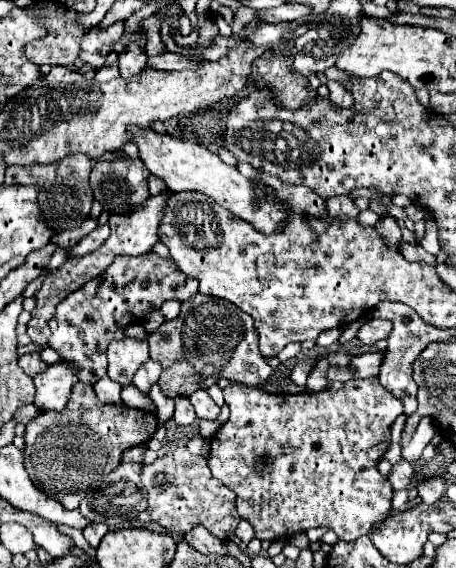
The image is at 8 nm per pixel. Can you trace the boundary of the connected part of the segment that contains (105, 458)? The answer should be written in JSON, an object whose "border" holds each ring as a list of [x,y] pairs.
{"border":[[[76,383],[64,413],[40,413],[26,425],[26,471],[38,489],[50,493],[68,509],[76,509],[86,495],[86,489],[114,471],[128,447],[146,443],[154,435],[156,425],[154,413],[132,409],[122,403],[106,405],[96,397],[92,385]]]}

